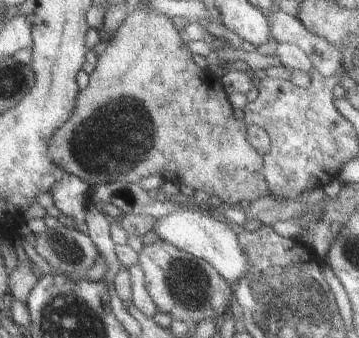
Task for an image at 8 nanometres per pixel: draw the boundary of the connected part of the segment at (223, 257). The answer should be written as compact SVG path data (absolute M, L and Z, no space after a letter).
M177 209L156 217L151 231L159 240L209 263L229 285L236 284L245 275L247 257L237 241L238 229L220 217L214 218L206 212L193 209Z

